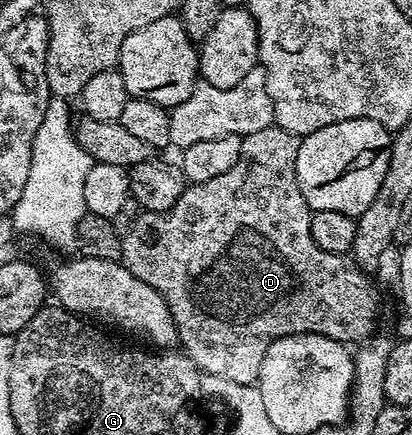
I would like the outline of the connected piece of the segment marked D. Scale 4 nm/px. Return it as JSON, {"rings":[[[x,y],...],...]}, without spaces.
{"rings":[[[275,126],[243,137],[240,160],[234,162],[234,166],[230,166],[226,174],[218,174],[218,178],[210,178],[207,182],[188,184],[182,198],[174,202],[169,212],[141,211],[128,232],[122,236],[119,263],[123,264],[126,270],[130,270],[134,278],[142,278],[142,282],[146,282],[146,286],[156,290],[166,302],[176,323],[176,339],[179,347],[185,356],[194,361],[201,373],[218,374],[230,382],[256,384],[260,378],[262,358],[270,342],[278,338],[294,334],[322,334],[326,338],[340,341],[345,346],[356,346],[367,341],[377,331],[376,319],[380,316],[380,292],[372,285],[372,280],[368,277],[371,275],[361,268],[351,255],[330,254],[322,250],[310,234],[313,211],[309,208],[306,198],[302,198],[302,190],[298,186],[296,173],[300,141],[301,137],[295,136],[293,132],[287,132],[284,128]]]}

